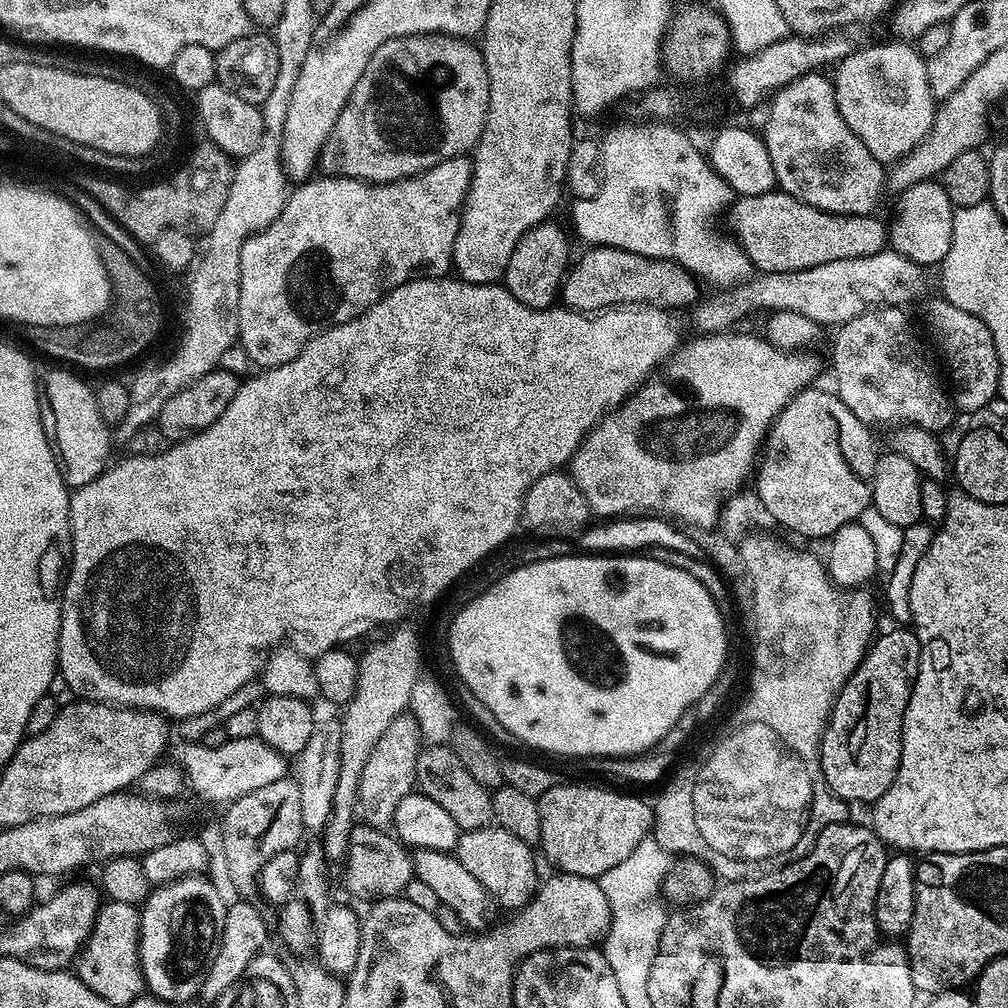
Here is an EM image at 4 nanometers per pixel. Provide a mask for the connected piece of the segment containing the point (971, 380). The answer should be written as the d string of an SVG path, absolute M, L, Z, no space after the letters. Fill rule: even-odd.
M937 298L924 308L924 324L928 327L928 332L932 335L932 340L936 343L945 366L948 367L948 376L952 379L950 399L955 411L957 413L980 412L992 399L995 401L1000 390L1000 363L998 350L994 350L994 338L990 330L986 330L986 322L982 322L974 314L966 314L966 310L958 310L958 306L954 306L949 300Z

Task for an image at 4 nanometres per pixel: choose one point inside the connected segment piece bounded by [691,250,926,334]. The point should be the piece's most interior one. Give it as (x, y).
(832, 294)

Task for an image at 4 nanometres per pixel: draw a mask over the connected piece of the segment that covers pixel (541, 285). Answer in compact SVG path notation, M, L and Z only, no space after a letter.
M545 222L534 226L514 246L514 254L510 254L510 262L506 266L502 283L518 302L531 308L551 308L557 303L562 292L565 276L568 275L568 236L553 222Z

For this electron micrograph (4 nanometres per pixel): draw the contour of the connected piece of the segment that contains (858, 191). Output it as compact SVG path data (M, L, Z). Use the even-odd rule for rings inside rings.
M819 71L808 72L771 97L768 108L768 121L762 127L764 145L770 150L770 162L774 165L774 178L779 191L790 194L810 206L823 212L833 212L839 216L862 214L871 216L880 204L880 195L886 192L886 168L866 146L862 146L862 138L846 126L842 114L838 110L838 102L834 94L831 79Z

